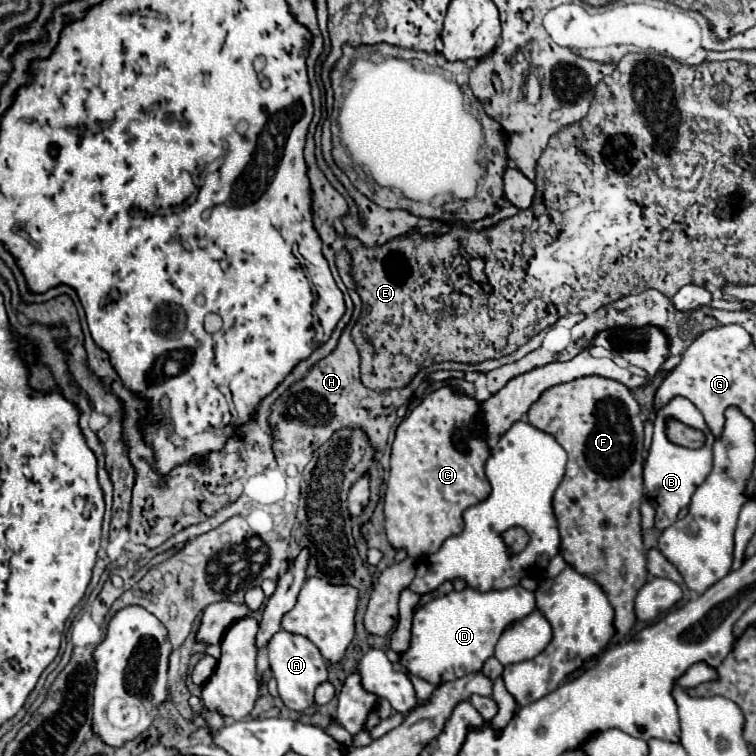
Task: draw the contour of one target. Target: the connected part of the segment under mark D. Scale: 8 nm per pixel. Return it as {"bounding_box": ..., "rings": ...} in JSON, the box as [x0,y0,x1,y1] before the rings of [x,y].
{"bounding_box":[400,586,534,686],"rings":[[[512,586],[500,592],[492,590],[484,594],[470,588],[464,588],[462,592],[450,592],[416,610],[412,642],[406,658],[400,654],[400,664],[412,676],[436,686],[440,682],[454,680],[454,676],[460,678],[470,672],[478,672],[494,654],[494,646],[500,634],[516,620],[528,616],[534,608],[534,594],[522,586]]]}

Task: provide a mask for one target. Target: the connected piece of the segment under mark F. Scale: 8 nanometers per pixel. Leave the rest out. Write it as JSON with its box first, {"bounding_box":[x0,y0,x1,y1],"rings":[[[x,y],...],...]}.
{"bounding_box":[528,376,646,642],"rings":[[[584,376],[566,384],[548,388],[528,410],[528,424],[548,432],[568,452],[566,478],[554,494],[554,514],[560,530],[560,554],[580,574],[592,578],[604,588],[616,616],[616,636],[612,642],[624,638],[636,622],[634,596],[646,584],[646,552],[642,544],[640,502],[642,502],[642,468],[644,468],[644,422],[634,394],[620,382],[602,376]]]}

